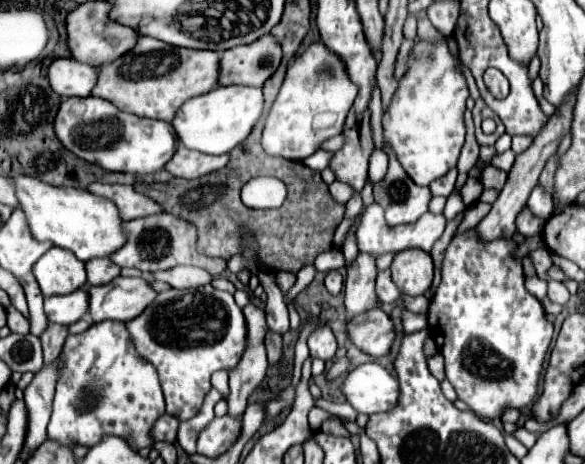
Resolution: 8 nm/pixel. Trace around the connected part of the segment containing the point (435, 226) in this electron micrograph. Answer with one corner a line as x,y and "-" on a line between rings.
373,203
371,207
367,207
363,219
361,219
361,225
355,233
355,239
357,239
357,249
359,253
367,253
367,255
375,255
381,257
385,253
399,253
403,249
411,249
411,247
417,247
417,249
423,249
425,253
431,254
431,249
435,245
435,241
443,235
445,231
445,217
443,215
433,215
433,213
425,213
417,223
411,223
411,225
397,225
397,227
391,227
385,223
383,219
383,209

